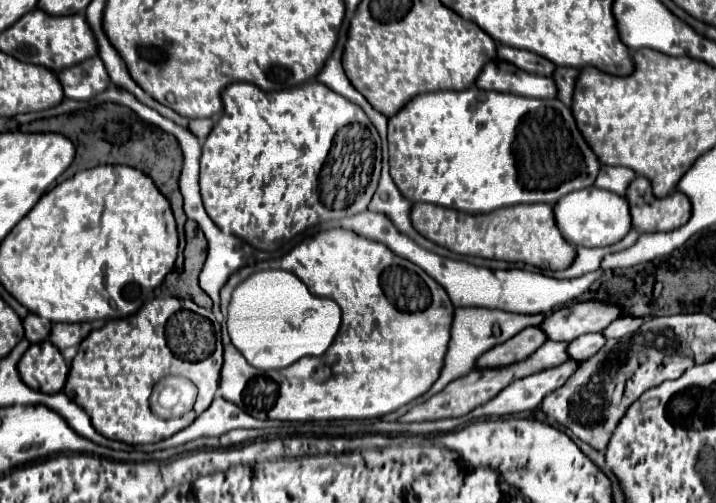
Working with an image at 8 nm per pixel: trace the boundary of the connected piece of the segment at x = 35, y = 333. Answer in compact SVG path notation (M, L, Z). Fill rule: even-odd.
M34 313L26 315L26 319L22 321L22 325L24 325L24 331L26 331L26 339L30 343L44 341L48 337L48 331L52 329L52 323L48 319L44 319L40 315L34 315Z

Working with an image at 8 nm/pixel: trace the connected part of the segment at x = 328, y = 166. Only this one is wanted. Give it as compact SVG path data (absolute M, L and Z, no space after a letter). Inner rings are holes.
M312 81L312 83L304 83L296 89L288 89L288 91L272 91L272 93L266 93L262 91L260 87L252 85L252 83L232 83L224 89L222 93L222 99L224 99L224 115L222 119L212 127L204 147L202 147L202 159L200 159L200 189L202 189L202 201L204 201L204 207L208 211L208 217L214 219L214 223L222 229L222 231L228 231L240 239L244 239L248 245L260 249L260 251L276 251L282 241L288 241L292 239L294 235L306 231L308 227L314 227L316 223L322 223L322 221L332 221L332 219L344 219L344 217L352 217L360 211L366 211L376 187L378 187L378 179L380 179L380 161L382 161L382 149L380 149L380 135L376 131L376 127L372 127L370 119L366 117L366 113L356 107L354 103L350 103L348 99L344 99L342 95L334 93L332 89L328 89L326 85L318 83L318 81ZM348 125L360 125L364 127L368 133L370 133L370 149L364 147L364 143L360 141L360 149L350 149L350 141L346 143L348 147L344 149L334 149L332 143L334 143L334 137L336 133L342 129L342 127L348 127Z

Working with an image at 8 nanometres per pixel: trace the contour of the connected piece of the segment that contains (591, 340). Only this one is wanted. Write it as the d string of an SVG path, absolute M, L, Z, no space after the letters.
M586 333L586 335L580 335L578 339L570 341L570 347L568 347L568 355L572 359L578 359L578 361L586 361L588 357L592 357L594 353L598 353L606 343L606 337L602 333Z

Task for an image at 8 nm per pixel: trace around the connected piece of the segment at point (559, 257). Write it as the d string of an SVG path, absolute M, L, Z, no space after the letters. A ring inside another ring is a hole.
M416 203L412 207L412 225L426 239L448 247L460 255L476 255L486 259L502 259L510 263L528 263L538 269L564 269L570 267L576 259L576 251L566 239L560 235L560 229L554 221L552 205L516 205L496 209L484 215L468 215L458 213L456 209L444 209L438 205Z

